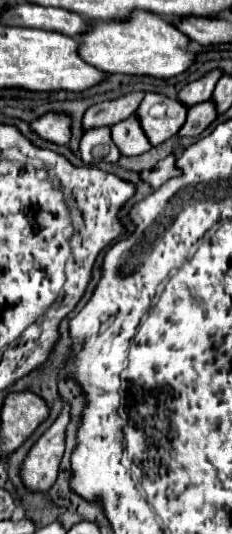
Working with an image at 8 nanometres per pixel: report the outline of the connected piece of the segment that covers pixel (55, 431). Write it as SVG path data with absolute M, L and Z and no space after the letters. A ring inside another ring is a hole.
M69 408L53 422L53 426L33 444L19 468L23 486L29 492L45 492L55 484L59 462L65 450L65 426L69 422Z

